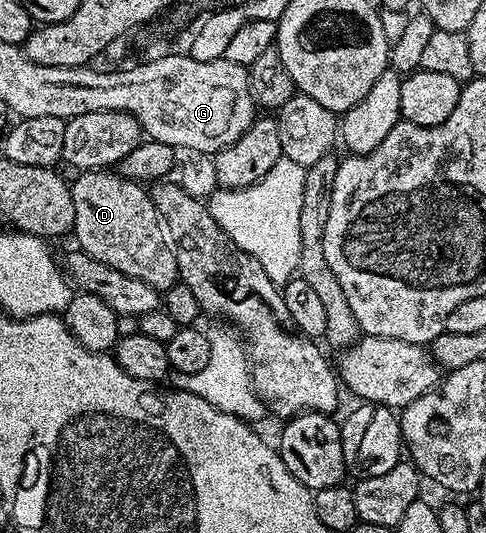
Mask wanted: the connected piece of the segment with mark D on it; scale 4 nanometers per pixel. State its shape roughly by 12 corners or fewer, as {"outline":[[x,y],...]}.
{"outline":[[110,169],[70,183],[77,246],[160,293],[176,253],[149,190]]}

